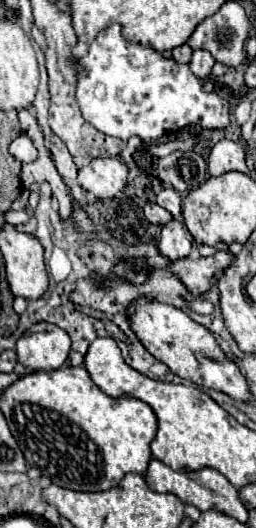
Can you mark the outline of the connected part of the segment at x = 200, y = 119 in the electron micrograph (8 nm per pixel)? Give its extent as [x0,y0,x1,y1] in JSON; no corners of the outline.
[76,26,230,142]

